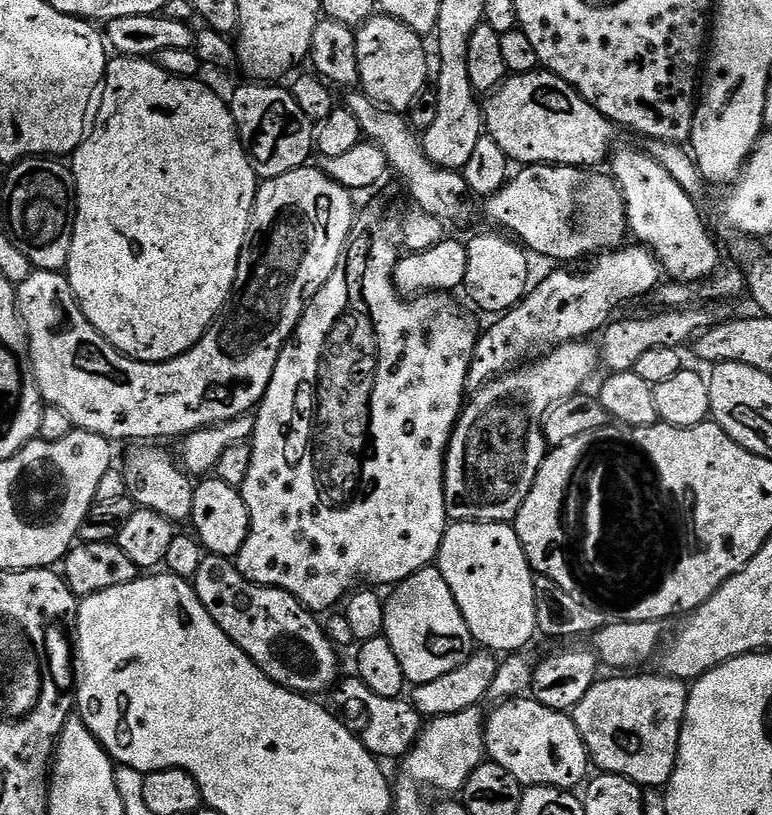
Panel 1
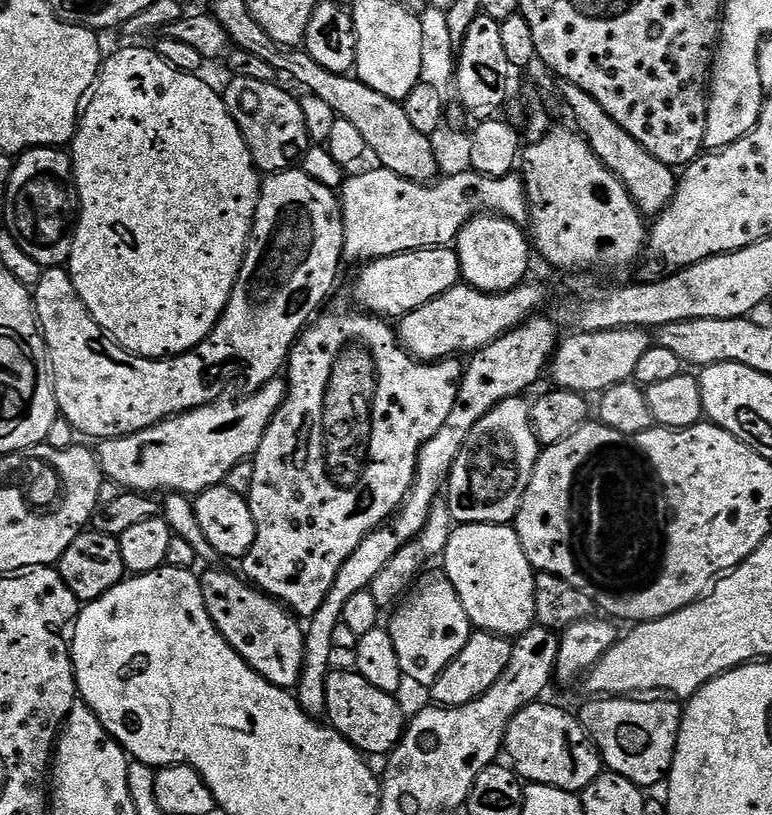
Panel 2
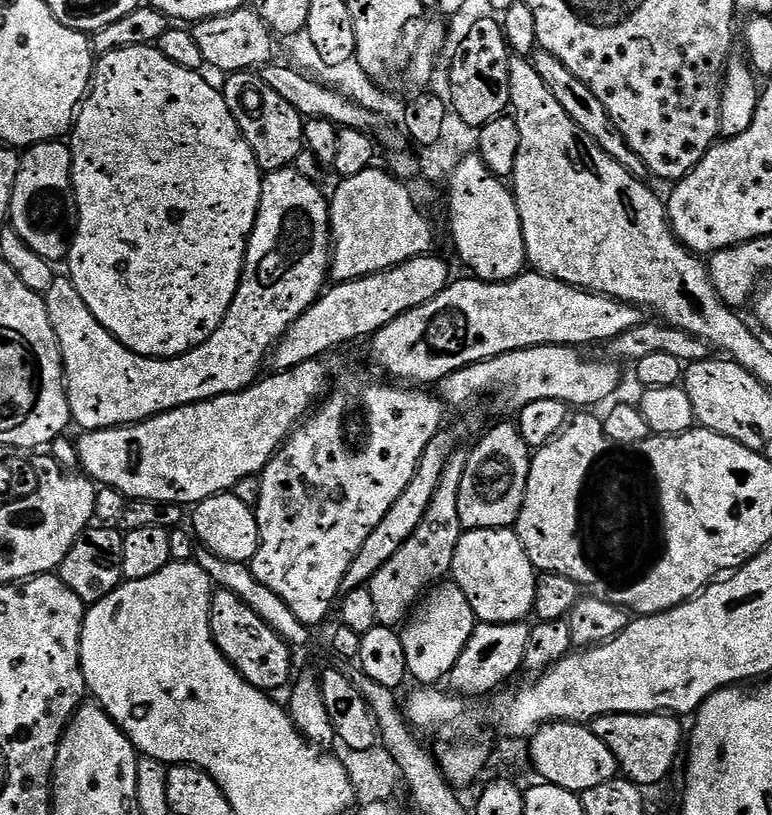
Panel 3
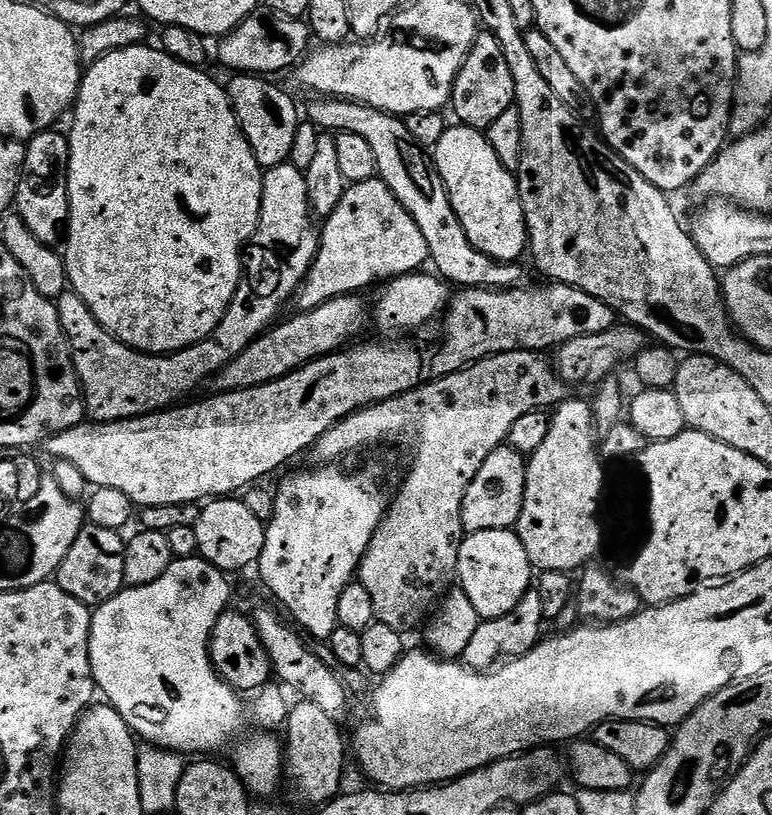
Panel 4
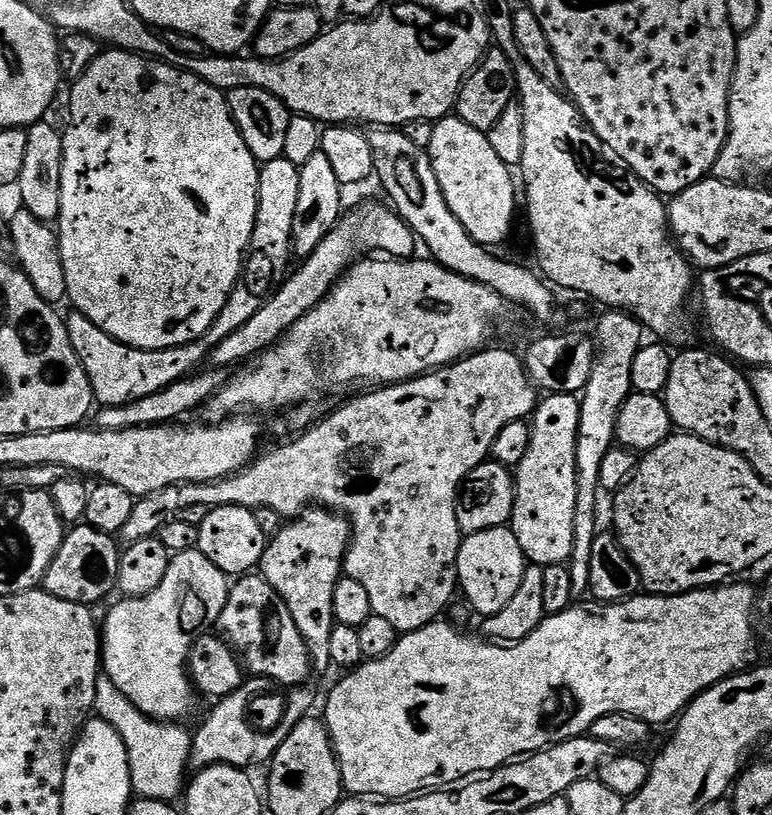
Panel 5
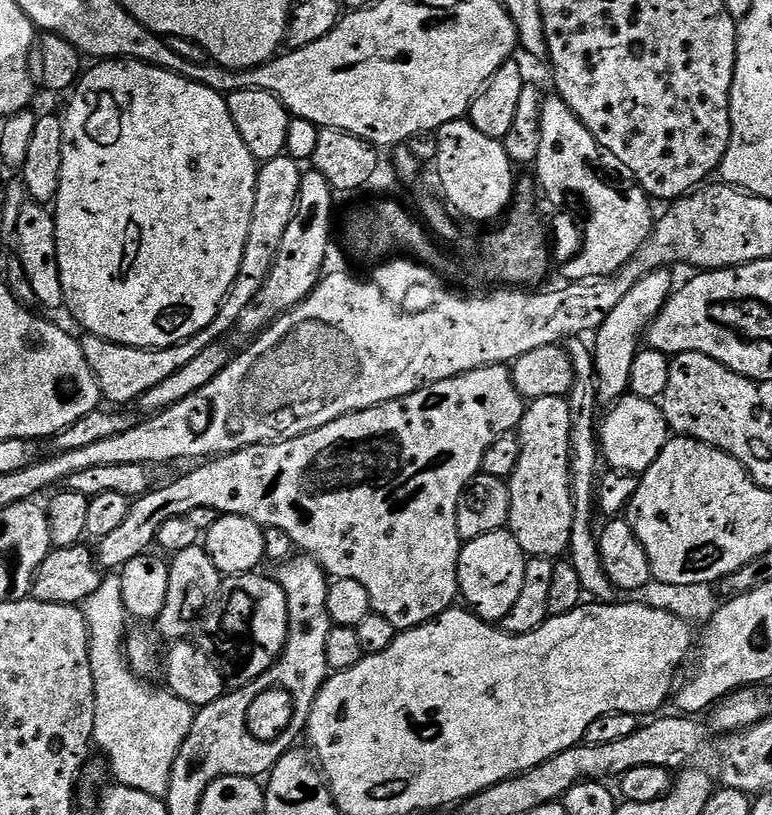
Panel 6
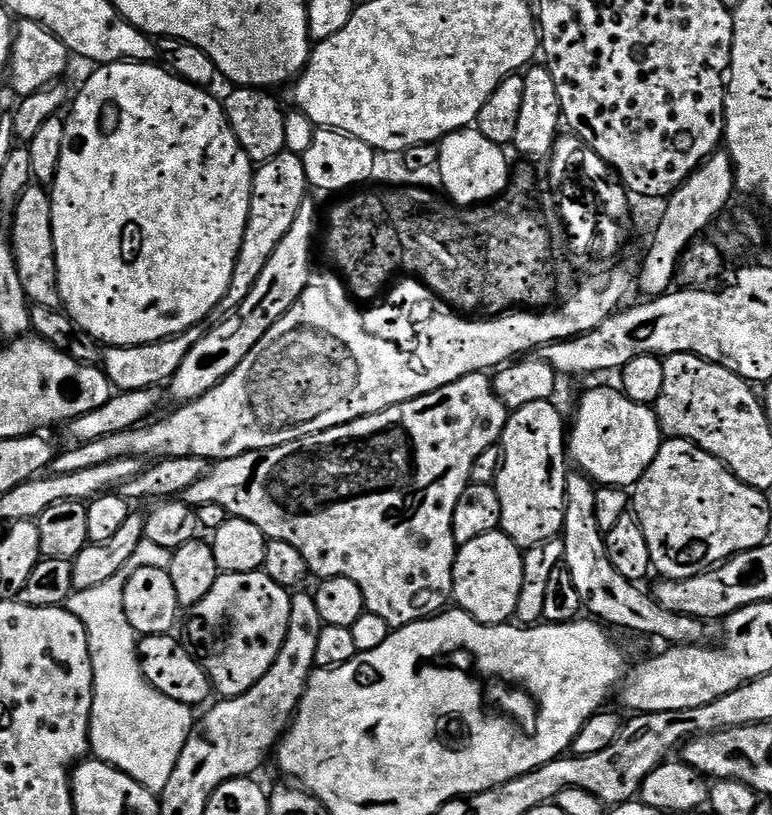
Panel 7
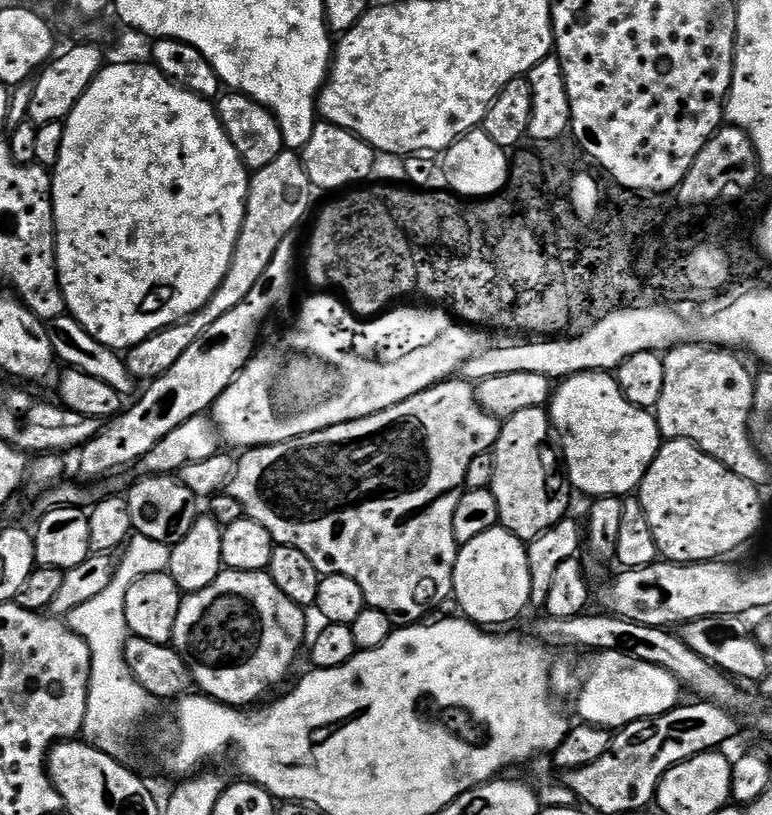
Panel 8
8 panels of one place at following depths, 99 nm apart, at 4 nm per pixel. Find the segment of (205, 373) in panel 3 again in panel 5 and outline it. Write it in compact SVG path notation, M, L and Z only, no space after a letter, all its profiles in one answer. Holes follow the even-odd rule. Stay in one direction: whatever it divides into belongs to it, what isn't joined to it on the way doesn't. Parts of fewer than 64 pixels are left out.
M283 158L269 160L260 169L260 185L258 186L258 210L252 231L252 243L246 253L242 265L240 279L232 289L226 306L218 314L218 318L198 338L181 348L168 348L164 352L147 352L141 348L132 348L112 339L90 318L81 312L72 310L67 313L66 323L70 334L70 346L74 346L74 354L82 362L86 374L90 378L92 394L97 405L109 408L122 406L126 402L134 402L138 398L146 398L146 394L154 394L174 382L183 380L185 376L195 373L201 367L200 363L207 361L214 346L222 342L234 330L246 326L254 314L272 293L280 287L282 281L289 275L288 263L294 260L292 250L292 231L294 230L294 210L298 210L298 178L300 170L297 165Z

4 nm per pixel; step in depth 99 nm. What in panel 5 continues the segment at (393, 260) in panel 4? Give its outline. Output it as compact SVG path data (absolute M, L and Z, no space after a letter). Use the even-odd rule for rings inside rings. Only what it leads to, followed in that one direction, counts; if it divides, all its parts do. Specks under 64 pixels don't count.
M387 203L384 204L360 204L353 212L345 211L339 224L320 243L318 250L314 250L314 254L310 254L301 263L304 265L300 272L293 271L260 307L258 314L254 314L254 318L246 322L246 326L234 330L234 334L222 338L222 342L214 346L210 354L211 367L216 370L229 370L228 368L242 360L251 361L259 357L261 352L268 351L284 333L292 329L294 322L298 322L311 308L318 306L318 302L326 299L337 280L347 273L353 262L359 261L365 254L380 253L388 258L415 257L416 248L418 249L415 232L409 228L399 212Z

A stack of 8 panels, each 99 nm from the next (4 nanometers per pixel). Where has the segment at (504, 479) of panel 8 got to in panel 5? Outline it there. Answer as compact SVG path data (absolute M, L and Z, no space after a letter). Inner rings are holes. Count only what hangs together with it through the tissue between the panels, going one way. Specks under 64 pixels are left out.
M552 394L537 403L530 450L515 469L516 501L510 527L522 546L525 561L547 566L564 561L564 471L572 416L580 416L580 400L572 394Z

